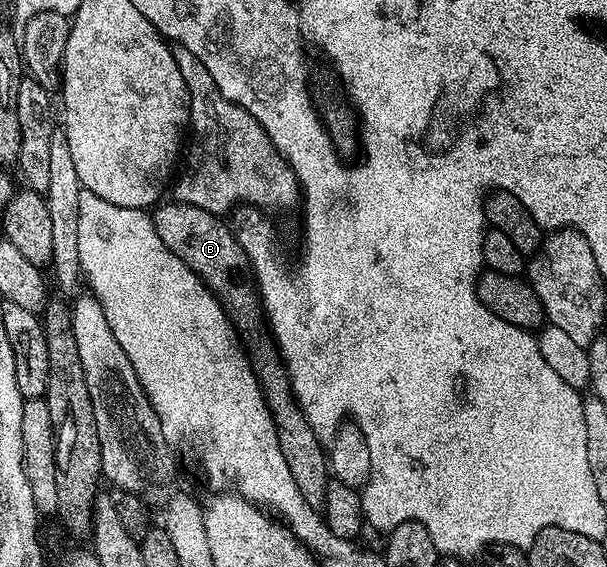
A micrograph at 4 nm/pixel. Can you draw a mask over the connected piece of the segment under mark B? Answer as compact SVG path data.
M169 201L155 205L152 210L158 241L164 244L164 248L168 248L168 252L172 252L172 256L176 256L187 268L196 272L200 281L218 297L223 310L230 315L231 323L239 331L254 330L258 325L263 325L264 311L255 283L248 273L246 253L238 243L237 233L229 225L226 227L217 214L187 202Z

